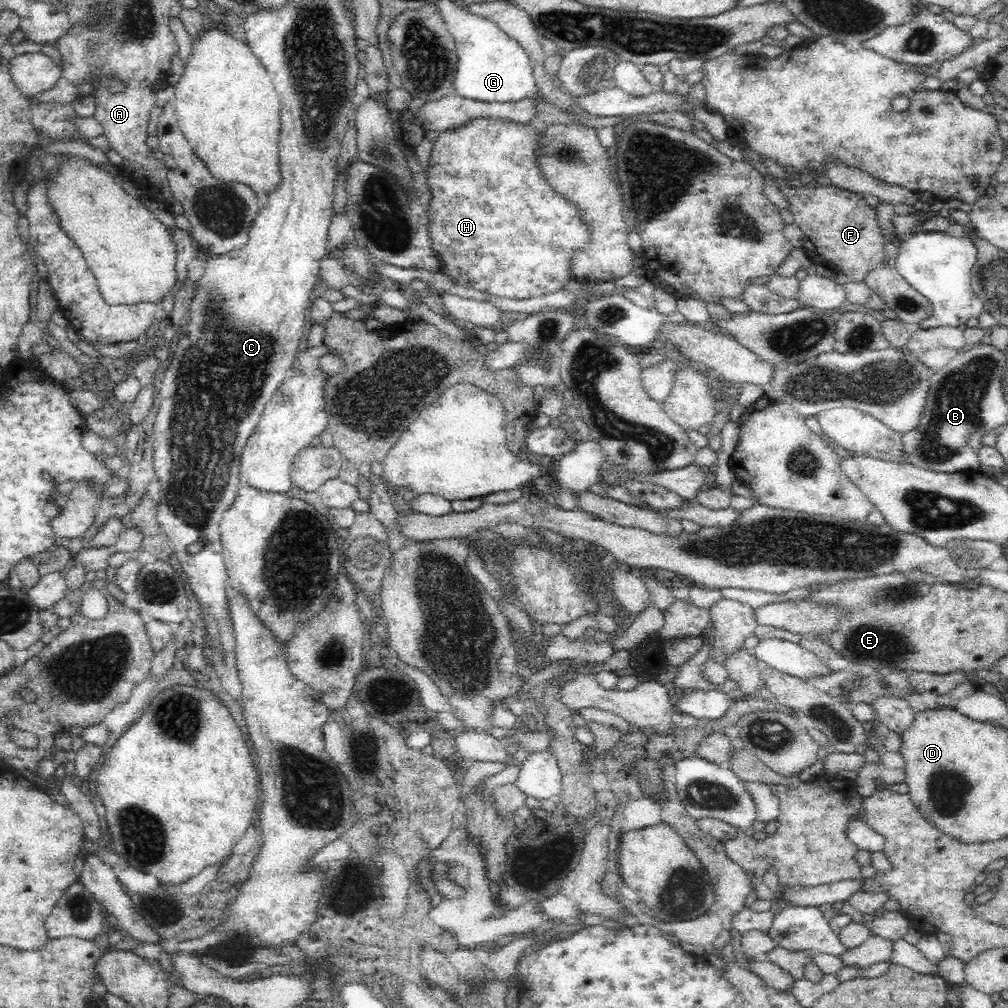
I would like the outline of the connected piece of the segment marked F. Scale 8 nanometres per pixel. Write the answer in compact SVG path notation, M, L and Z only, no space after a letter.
M788 179L777 180L775 184L788 203L794 223L803 232L814 262L825 264L836 273L842 272L854 282L862 282L871 270L881 266L886 240L877 211L864 198L832 184L796 187L791 186Z

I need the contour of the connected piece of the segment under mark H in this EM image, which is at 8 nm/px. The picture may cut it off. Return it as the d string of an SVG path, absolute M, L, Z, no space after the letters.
M471 119L469 122L465 123L459 128L453 129L452 131L442 131L440 132L438 139L433 142L434 147L432 148L432 158L430 164L426 168L426 185L430 189L430 203L429 203L429 236L432 237L432 249L441 261L441 272L446 274L449 279L466 288L472 288L478 290L478 292L483 292L489 296L499 296L500 298L510 298L512 300L524 300L524 298L536 298L541 297L557 290L562 290L564 287L572 280L574 280L571 274L571 256L575 250L582 250L588 244L588 237L591 236L591 232L587 229L587 224L584 223L583 217L574 210L574 204L568 204L566 200L562 200L554 190L550 190L550 184L546 184L546 180L542 180L542 172L538 172L538 163L536 163L536 153L540 148L540 140L536 139L540 136L541 130L537 129L532 123L526 125L518 125L515 123L506 123L502 119L490 120L490 119Z

